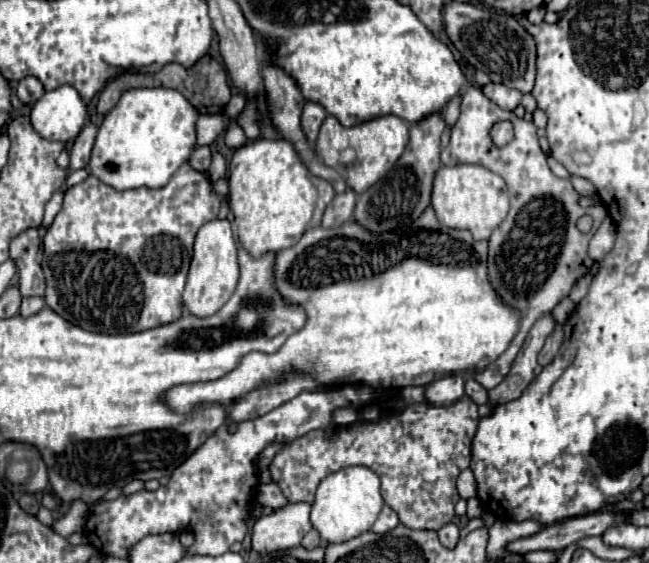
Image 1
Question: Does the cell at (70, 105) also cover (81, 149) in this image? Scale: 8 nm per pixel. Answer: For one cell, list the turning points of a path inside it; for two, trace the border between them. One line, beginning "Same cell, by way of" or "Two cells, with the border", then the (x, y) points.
Two cells, with the border (68, 146), (77, 138), (77, 135), (79, 135), (79, 133), (81, 132), (84, 122), (86, 121), (87, 115)

